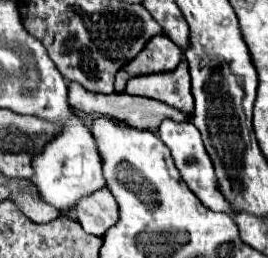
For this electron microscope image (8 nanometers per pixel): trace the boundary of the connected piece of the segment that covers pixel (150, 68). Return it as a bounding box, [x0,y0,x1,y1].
[116,35,182,93]

